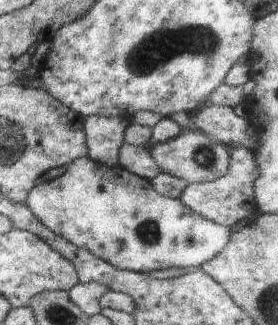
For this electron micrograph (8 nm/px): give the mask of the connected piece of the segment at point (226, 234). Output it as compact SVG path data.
M83 155L65 167L57 178L34 186L25 203L40 223L51 232L88 250L115 268L138 273L162 268L167 270L170 267L193 270L199 268L203 262L210 261L230 239L230 228L202 217L185 206L180 198L169 198L155 192L150 181L120 165L108 167L93 161L89 155Z

